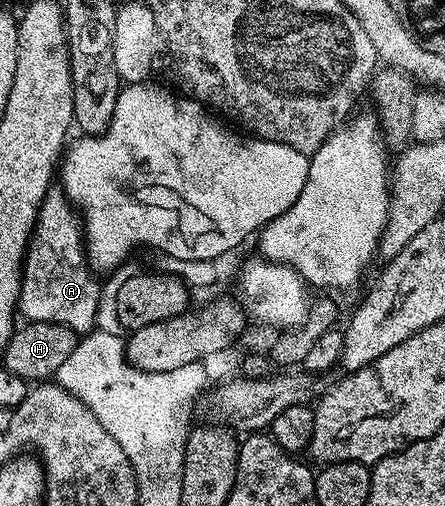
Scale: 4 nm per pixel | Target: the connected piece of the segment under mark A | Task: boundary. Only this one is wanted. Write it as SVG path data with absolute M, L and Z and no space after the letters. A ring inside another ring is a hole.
M59 189L49 190L44 198L32 238L28 241L20 276L18 314L29 323L53 322L72 329L77 336L84 336L96 326L102 289L86 253L81 215L69 195Z

